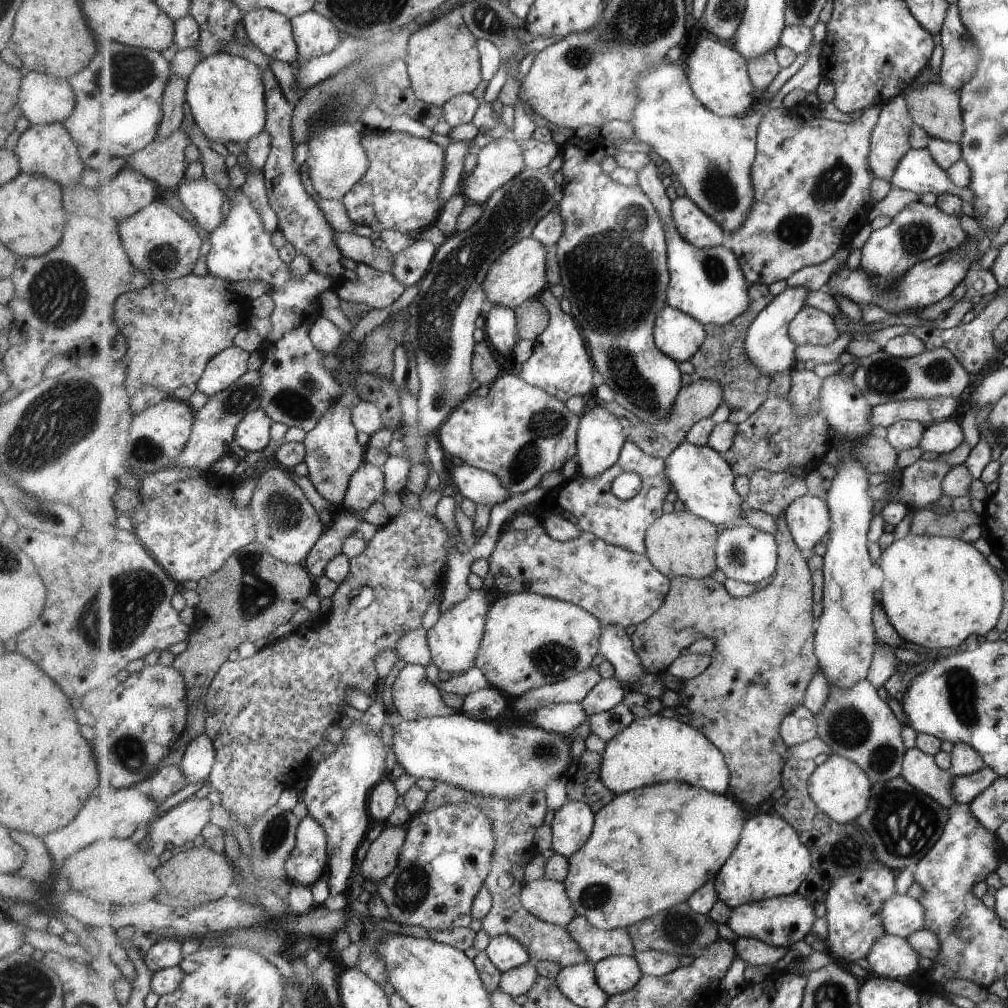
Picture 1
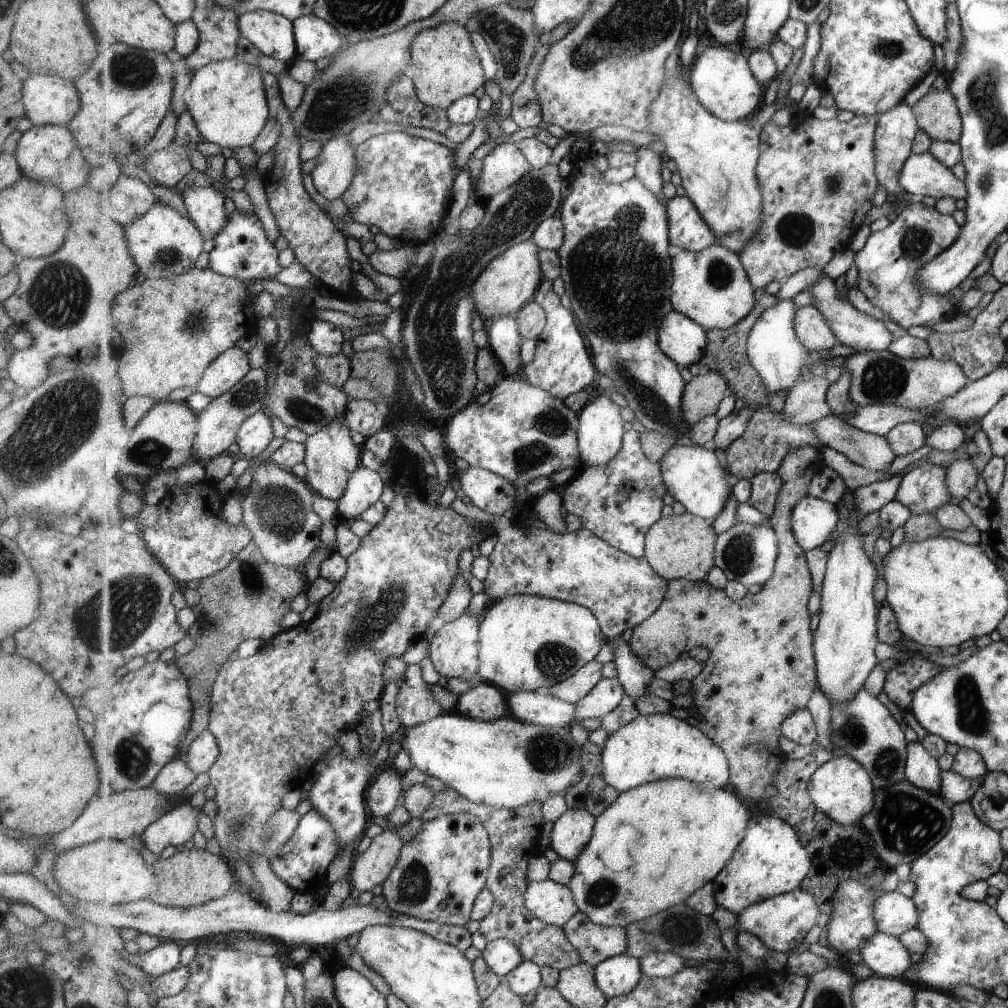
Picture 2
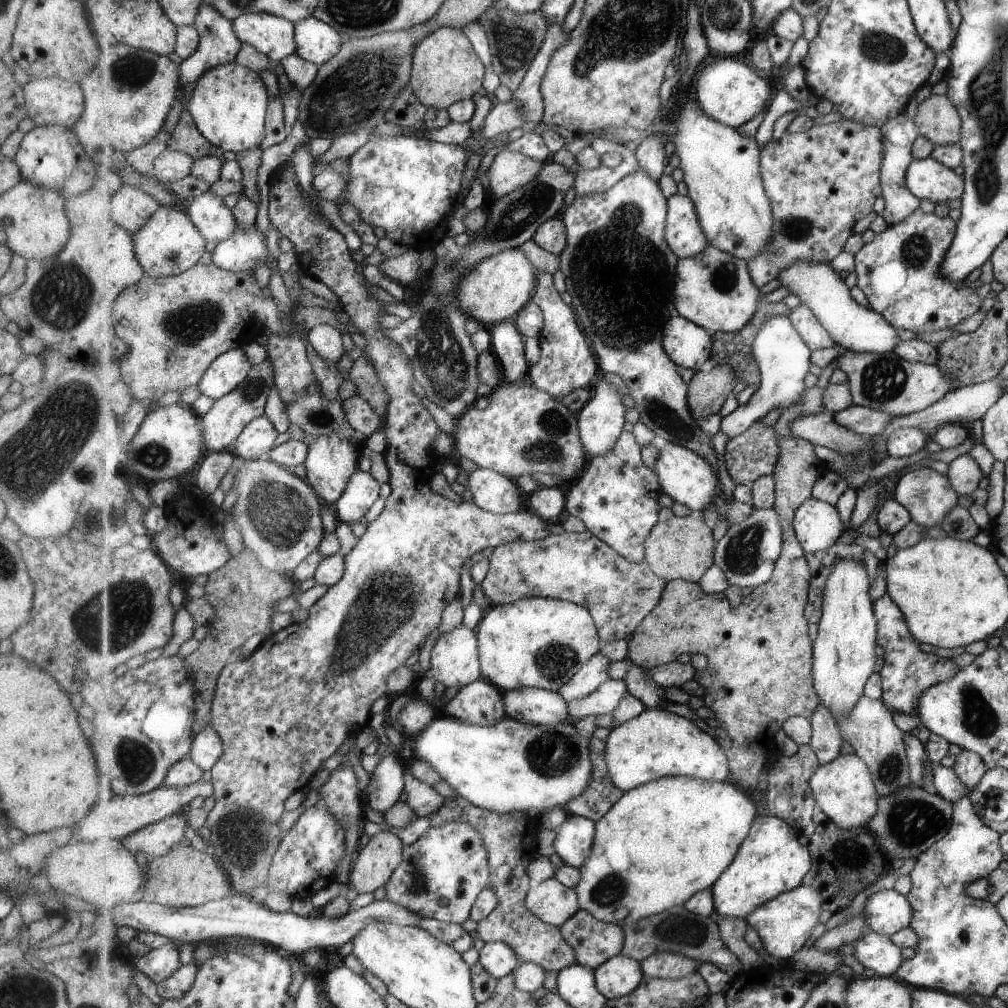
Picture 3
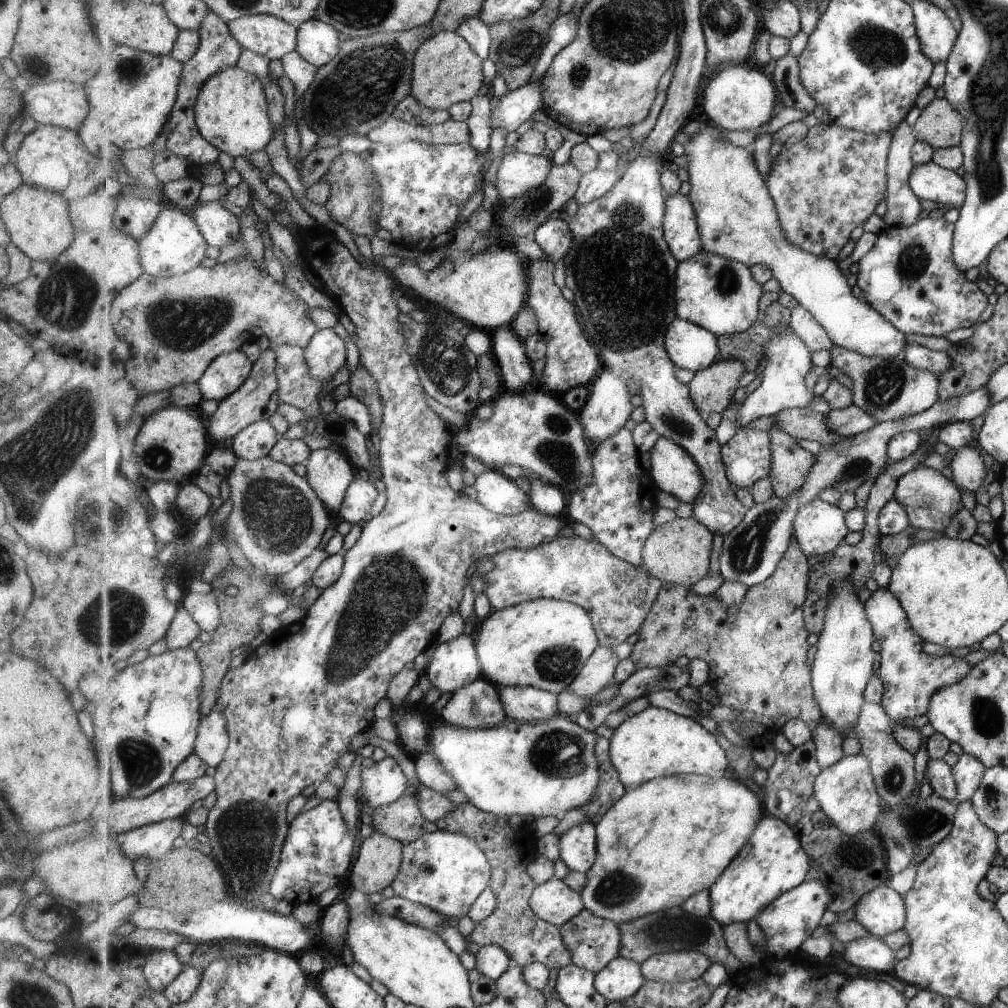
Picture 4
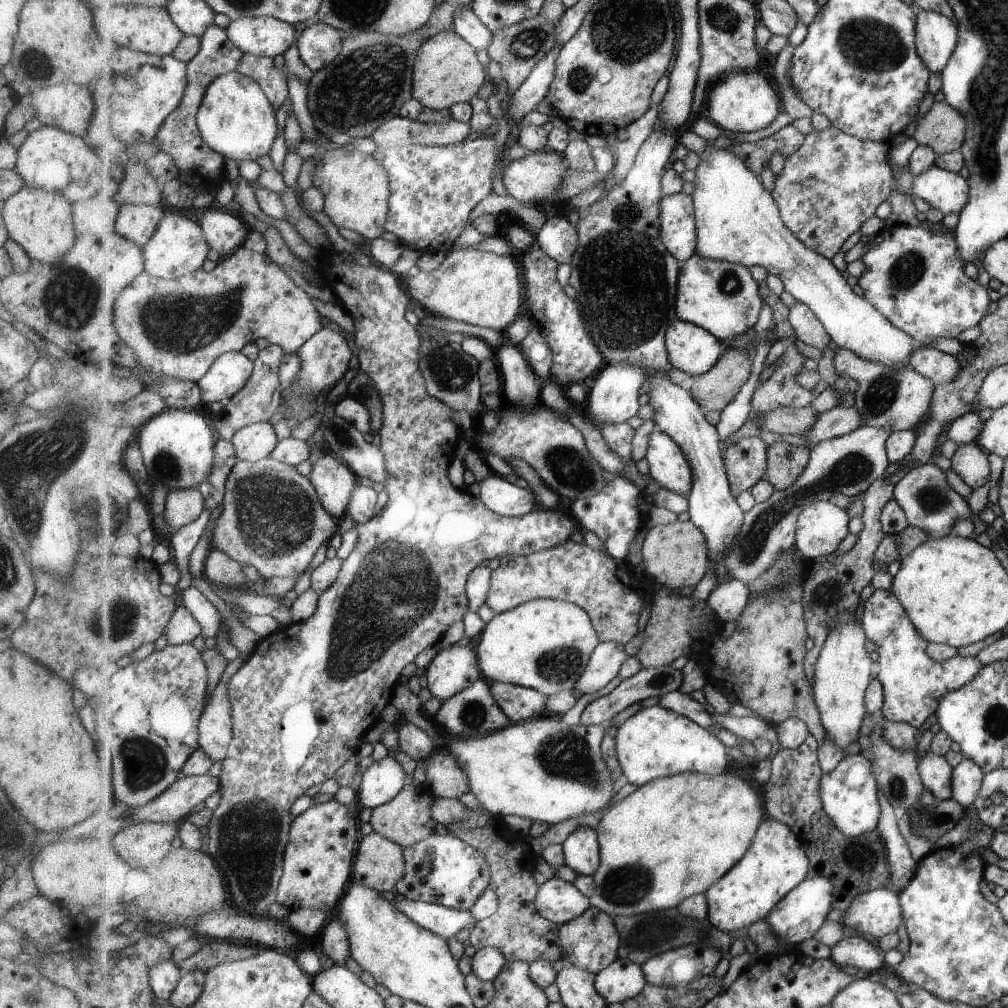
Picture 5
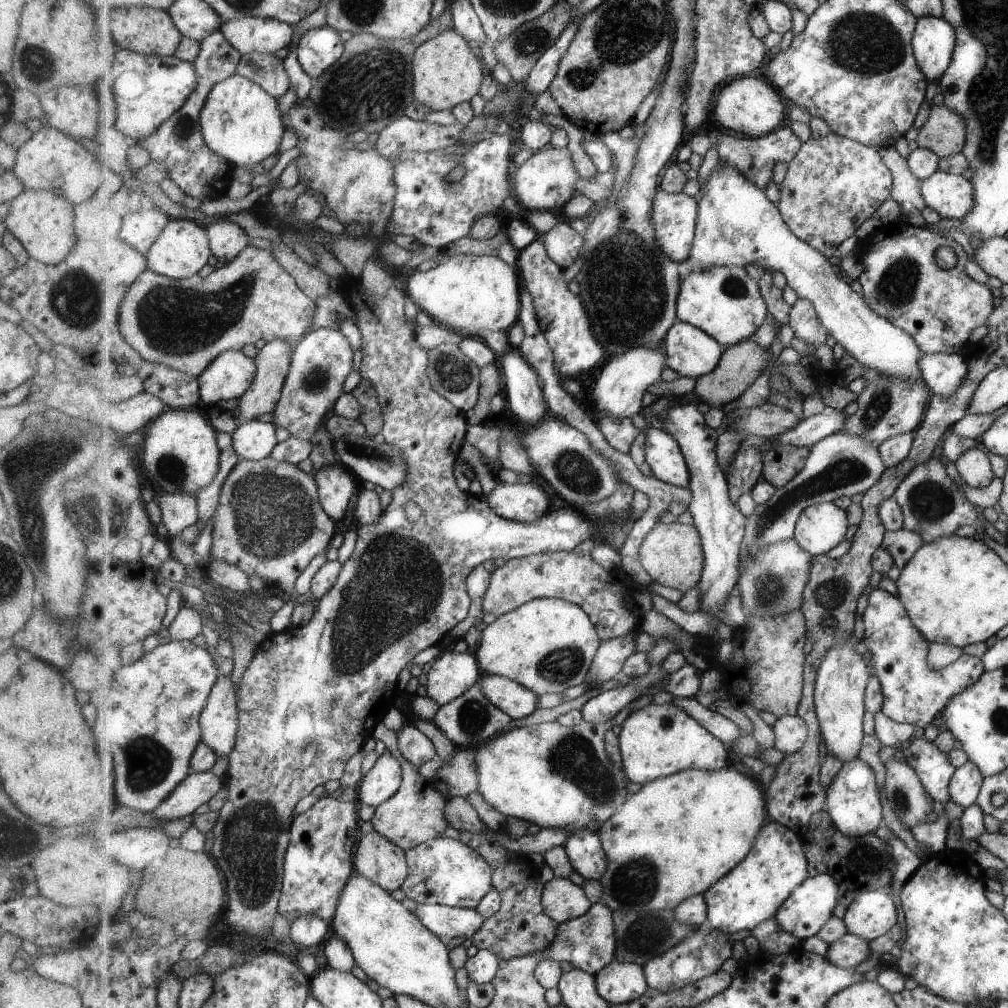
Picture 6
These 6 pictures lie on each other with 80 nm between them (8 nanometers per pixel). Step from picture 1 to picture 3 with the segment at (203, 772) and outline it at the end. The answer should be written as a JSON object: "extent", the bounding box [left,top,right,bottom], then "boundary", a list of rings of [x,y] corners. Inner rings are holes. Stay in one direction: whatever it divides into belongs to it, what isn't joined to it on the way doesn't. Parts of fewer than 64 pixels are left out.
{"extent":[190,723,224,771],"boundary":[[[210,723],[194,738],[190,757],[197,766],[201,766],[201,770],[212,771],[213,766],[217,765],[224,753],[223,738],[213,728],[213,723]]]}

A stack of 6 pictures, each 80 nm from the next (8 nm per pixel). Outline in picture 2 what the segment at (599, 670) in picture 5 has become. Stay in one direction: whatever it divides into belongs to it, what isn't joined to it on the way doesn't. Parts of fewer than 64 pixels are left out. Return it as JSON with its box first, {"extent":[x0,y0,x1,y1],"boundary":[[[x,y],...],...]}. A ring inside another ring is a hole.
{"extent":[537,660,604,705],"boundary":[[[593,660],[589,662],[589,665],[579,670],[572,678],[556,686],[551,686],[551,688],[540,689],[537,694],[549,694],[549,696],[555,696],[555,698],[576,705],[577,702],[585,698],[601,680],[604,680],[603,666],[604,664],[601,664],[601,662]]]}

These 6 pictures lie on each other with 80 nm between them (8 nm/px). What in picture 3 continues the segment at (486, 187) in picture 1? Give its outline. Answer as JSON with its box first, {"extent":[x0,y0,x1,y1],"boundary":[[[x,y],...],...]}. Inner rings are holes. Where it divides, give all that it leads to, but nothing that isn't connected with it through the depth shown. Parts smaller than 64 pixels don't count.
{"extent":[487,148,544,198],"boundary":[[[505,148],[495,157],[487,170],[492,198],[502,198],[517,188],[533,182],[544,164],[515,150]]]}

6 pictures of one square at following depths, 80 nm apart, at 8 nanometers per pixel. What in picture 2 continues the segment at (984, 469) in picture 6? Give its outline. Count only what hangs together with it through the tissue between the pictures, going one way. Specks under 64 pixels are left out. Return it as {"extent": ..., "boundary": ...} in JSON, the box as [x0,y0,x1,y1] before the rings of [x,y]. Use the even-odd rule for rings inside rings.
{"extent":[944,457,978,499],"boundary":[[[969,457],[951,462],[946,471],[944,483],[947,484],[950,497],[963,499],[975,488],[978,474]]]}

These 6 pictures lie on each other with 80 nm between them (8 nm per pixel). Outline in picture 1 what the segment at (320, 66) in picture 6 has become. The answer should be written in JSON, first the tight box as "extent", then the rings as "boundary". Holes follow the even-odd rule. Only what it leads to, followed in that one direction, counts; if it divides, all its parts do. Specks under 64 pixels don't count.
{"extent":[292,8,343,58],"boundary":[[[315,8],[292,19],[293,32],[302,58],[313,58],[333,52],[343,38],[333,20]]]}

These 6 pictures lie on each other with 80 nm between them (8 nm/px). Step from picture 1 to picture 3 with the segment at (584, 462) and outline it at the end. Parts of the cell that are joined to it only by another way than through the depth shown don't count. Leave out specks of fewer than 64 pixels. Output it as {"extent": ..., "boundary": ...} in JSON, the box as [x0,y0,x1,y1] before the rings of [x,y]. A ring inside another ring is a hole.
{"extent":[578,379,627,460],"boundary":[[[602,379],[596,381],[595,397],[587,402],[578,414],[581,442],[590,460],[615,450],[621,434],[624,433],[623,426],[625,426],[627,409],[627,406],[623,404],[623,396],[615,384]]]}

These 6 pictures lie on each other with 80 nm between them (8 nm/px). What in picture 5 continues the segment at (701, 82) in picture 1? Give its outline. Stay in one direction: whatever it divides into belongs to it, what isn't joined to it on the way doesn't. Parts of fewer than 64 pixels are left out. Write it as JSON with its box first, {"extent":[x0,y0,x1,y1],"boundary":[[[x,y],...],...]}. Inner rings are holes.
{"extent":[705,70,783,133],"boundary":[[[743,70],[720,78],[708,93],[705,111],[711,123],[721,130],[749,133],[769,126],[783,108],[775,86],[763,74],[753,70]]]}

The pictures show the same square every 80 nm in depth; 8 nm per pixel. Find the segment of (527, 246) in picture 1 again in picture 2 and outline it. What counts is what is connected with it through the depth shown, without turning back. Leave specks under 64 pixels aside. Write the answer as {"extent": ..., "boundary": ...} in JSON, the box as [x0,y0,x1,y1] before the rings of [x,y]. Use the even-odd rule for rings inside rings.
{"extent":[475,239,544,323],"boundary":[[[532,239],[527,240],[513,246],[513,249],[507,250],[501,257],[495,258],[488,269],[480,275],[475,285],[475,295],[479,313],[486,323],[503,314],[515,315],[534,299],[544,281],[540,252],[541,248]]]}

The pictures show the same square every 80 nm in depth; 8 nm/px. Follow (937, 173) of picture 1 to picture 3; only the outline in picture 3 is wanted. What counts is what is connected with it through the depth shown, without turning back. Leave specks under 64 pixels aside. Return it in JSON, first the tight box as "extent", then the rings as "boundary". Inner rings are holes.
{"extent":[905,156,964,205],"boundary":[[[931,156],[920,160],[911,158],[911,164],[905,170],[905,188],[917,199],[924,198],[937,205],[960,199],[964,193],[964,180]]]}

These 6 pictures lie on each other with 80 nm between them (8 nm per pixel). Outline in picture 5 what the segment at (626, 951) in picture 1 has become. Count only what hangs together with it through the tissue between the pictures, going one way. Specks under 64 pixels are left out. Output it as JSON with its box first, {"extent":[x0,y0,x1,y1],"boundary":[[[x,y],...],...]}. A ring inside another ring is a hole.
{"extent":[560,908,621,974],"boundary":[[[589,908],[587,912],[577,916],[574,920],[560,926],[561,948],[565,959],[574,966],[586,969],[592,974],[600,974],[608,968],[618,957],[621,945],[620,935],[614,918],[599,908]]]}

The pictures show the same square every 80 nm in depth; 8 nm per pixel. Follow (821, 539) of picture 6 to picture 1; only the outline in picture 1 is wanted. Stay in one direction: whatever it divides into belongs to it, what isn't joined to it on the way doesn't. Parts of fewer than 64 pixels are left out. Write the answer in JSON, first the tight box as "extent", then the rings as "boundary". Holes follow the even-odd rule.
{"extent":[785,495,831,554],"boundary":[[[804,495],[785,508],[785,520],[797,546],[809,554],[831,530],[831,508],[826,500]]]}

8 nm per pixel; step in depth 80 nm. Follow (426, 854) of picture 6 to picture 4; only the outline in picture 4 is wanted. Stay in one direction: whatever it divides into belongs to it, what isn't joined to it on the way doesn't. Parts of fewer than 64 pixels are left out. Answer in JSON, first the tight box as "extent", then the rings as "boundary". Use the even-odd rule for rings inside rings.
{"extent":[392,828,492,921],"boundary":[[[438,828],[404,846],[404,861],[392,888],[395,896],[430,906],[448,920],[457,921],[470,914],[473,903],[490,886],[492,876],[488,856],[475,839]]]}

